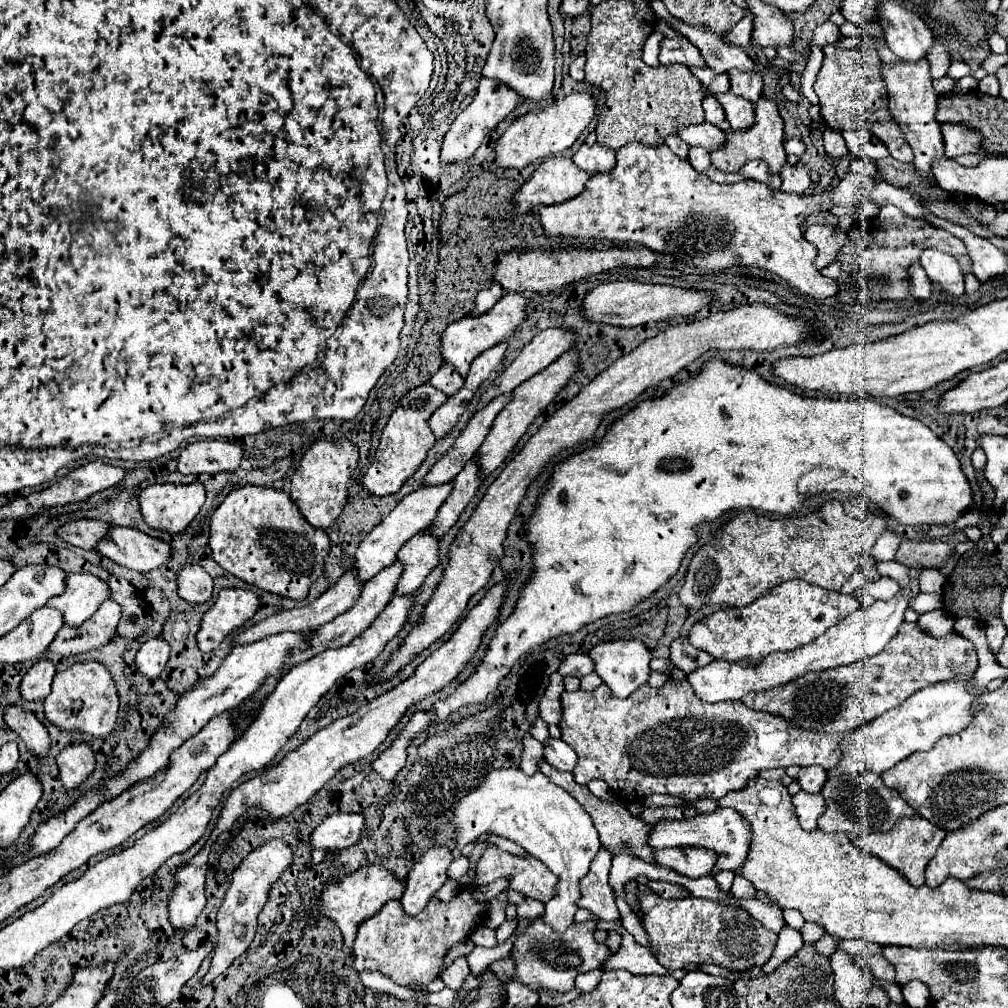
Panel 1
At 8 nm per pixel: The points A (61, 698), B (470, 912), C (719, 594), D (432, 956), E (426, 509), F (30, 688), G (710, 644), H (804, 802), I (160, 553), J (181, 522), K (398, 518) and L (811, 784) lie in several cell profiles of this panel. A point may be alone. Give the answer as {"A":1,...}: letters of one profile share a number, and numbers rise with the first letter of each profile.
{"A":1,"B":2,"C":3,"D":2,"E":4,"F":5,"G":6,"H":7,"I":8,"J":9,"K":4,"L":10}

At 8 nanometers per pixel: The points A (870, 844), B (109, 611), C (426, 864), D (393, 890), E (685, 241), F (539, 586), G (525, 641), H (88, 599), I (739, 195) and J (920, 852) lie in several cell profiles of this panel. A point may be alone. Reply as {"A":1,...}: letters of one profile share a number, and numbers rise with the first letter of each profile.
{"A":1,"B":2,"C":3,"D":4,"E":5,"F":6,"G":6,"H":7,"I":5,"J":1}

